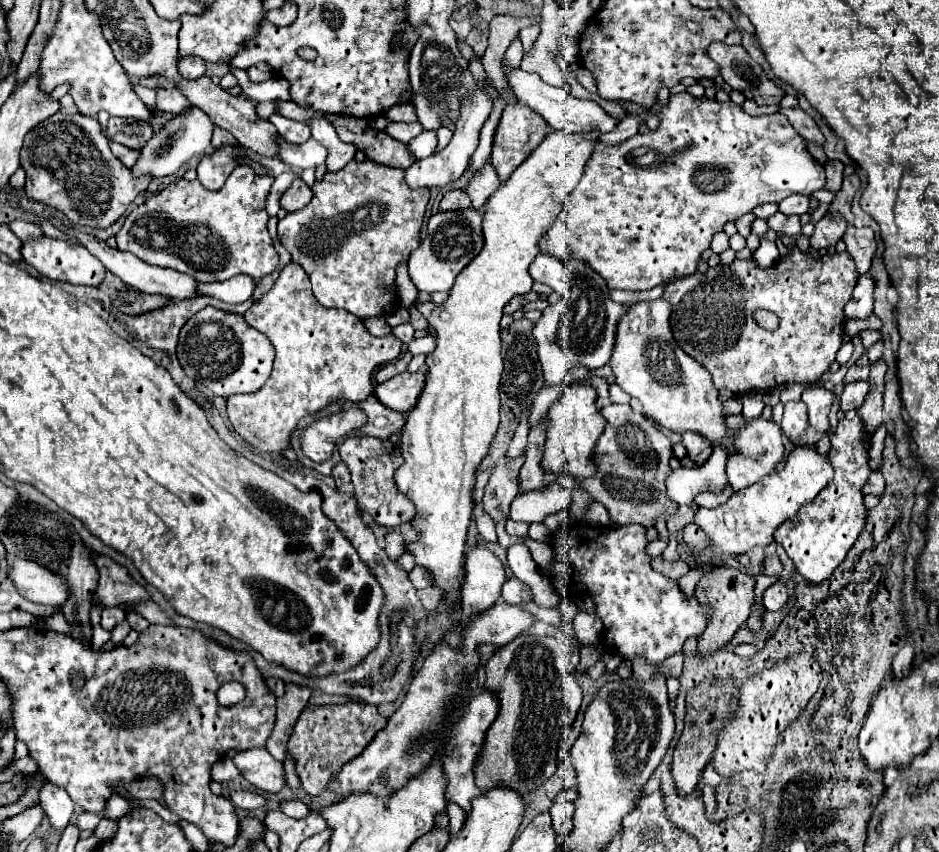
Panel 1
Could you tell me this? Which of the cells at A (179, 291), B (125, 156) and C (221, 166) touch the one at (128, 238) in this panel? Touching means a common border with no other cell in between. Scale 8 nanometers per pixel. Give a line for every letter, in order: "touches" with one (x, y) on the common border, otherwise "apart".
A: touches (159, 265)
B: apart
C: touches (223, 184)

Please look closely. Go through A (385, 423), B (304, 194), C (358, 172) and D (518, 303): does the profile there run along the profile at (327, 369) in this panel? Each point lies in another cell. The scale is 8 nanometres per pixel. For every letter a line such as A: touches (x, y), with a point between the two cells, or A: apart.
A: touches (365, 398)
B: apart
C: touches (317, 300)
D: apart

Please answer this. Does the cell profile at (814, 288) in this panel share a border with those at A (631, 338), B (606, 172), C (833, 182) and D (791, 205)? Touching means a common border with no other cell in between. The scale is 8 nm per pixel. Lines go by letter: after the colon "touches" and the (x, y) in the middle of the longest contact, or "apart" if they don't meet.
A: touches (683, 349)
B: touches (683, 276)
C: apart
D: apart

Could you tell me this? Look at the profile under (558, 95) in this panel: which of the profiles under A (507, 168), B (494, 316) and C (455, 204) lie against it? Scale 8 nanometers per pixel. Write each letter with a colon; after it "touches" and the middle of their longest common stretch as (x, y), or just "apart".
A: touches (535, 113)
B: touches (575, 132)
C: apart

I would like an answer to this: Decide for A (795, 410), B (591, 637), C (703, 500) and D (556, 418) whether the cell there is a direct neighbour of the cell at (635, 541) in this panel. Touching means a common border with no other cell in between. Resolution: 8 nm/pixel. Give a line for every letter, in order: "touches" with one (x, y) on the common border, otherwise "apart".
A: apart
B: touches (602, 626)
C: apart
D: apart

